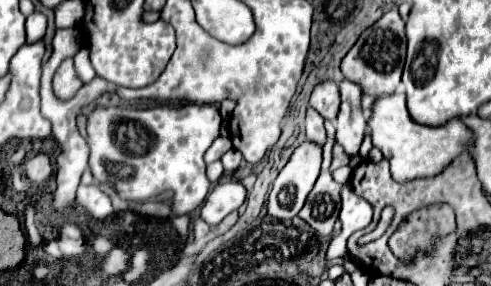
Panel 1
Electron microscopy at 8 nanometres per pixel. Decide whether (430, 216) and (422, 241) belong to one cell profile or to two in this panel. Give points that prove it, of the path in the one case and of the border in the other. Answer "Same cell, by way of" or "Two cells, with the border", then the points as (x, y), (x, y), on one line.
Same cell, by way of (431, 229)

